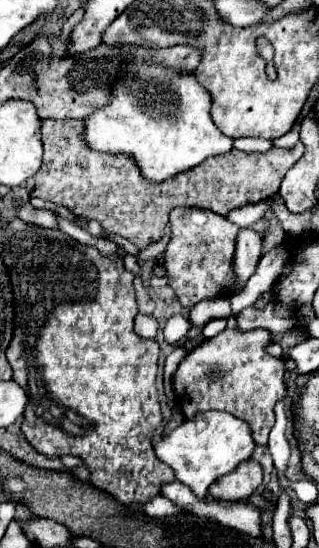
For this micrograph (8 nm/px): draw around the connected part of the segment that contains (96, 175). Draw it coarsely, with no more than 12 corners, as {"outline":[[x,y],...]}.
{"outline":[[43,120],[31,196],[139,250],[175,206],[225,216],[277,194],[303,156],[231,150],[153,184],[83,120]]}

